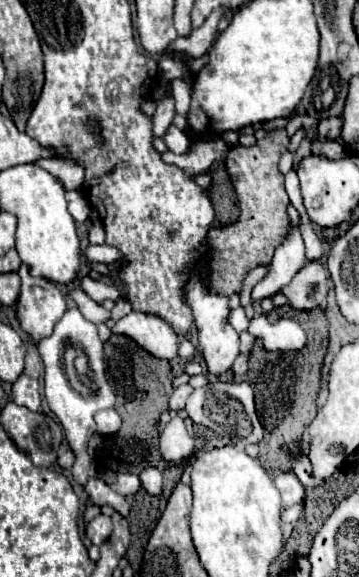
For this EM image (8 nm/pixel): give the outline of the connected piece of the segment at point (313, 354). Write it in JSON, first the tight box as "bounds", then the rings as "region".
{"bounds":[237,309,329,471],"region":[[[321,309],[301,311],[301,327],[307,333],[307,345],[297,353],[267,353],[261,345],[261,339],[255,341],[251,349],[249,371],[245,375],[237,375],[239,381],[245,381],[255,391],[255,407],[265,429],[265,439],[261,443],[259,461],[261,465],[271,471],[291,471],[295,461],[301,455],[299,441],[305,427],[313,421],[317,413],[317,393],[319,393],[319,371],[323,365],[323,355],[327,351],[327,329],[329,321]]]}

